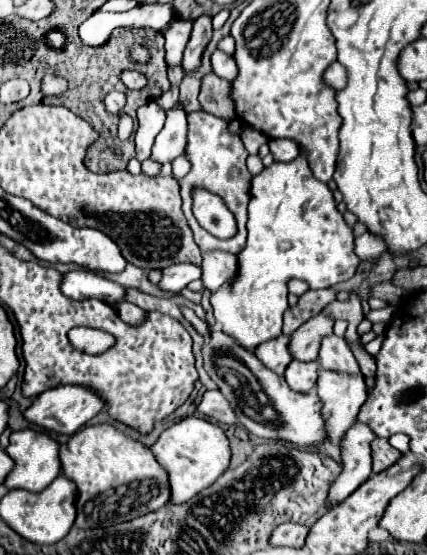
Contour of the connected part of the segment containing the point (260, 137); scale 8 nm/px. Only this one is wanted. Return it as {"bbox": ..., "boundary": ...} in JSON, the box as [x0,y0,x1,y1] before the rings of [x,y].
{"bbox":[241,128,269,154],"boundary":[[[245,128],[241,132],[241,140],[243,140],[243,144],[245,144],[249,154],[257,154],[259,148],[269,142],[269,138],[265,134],[261,134],[259,130],[253,130],[253,128]]]}

